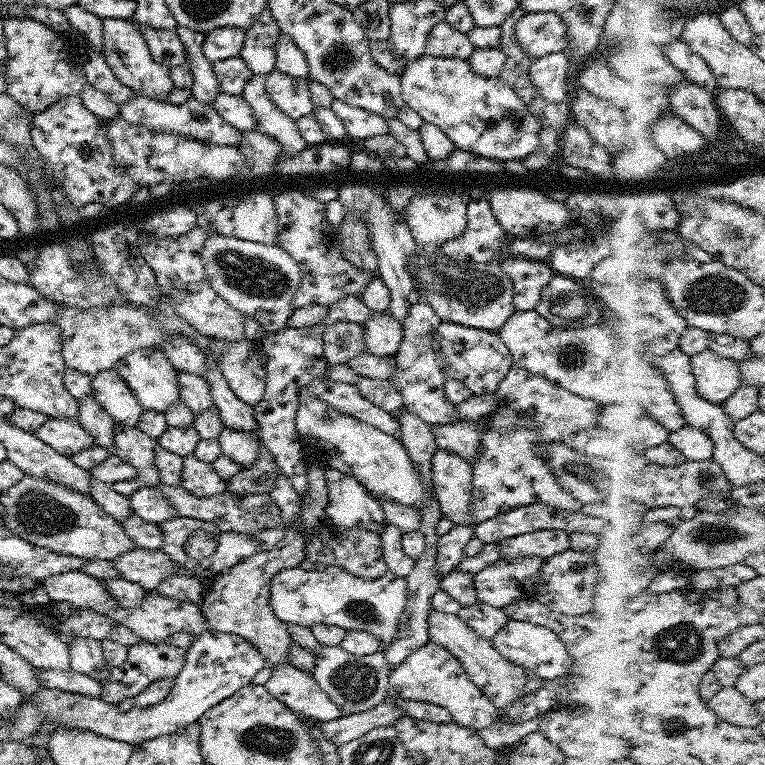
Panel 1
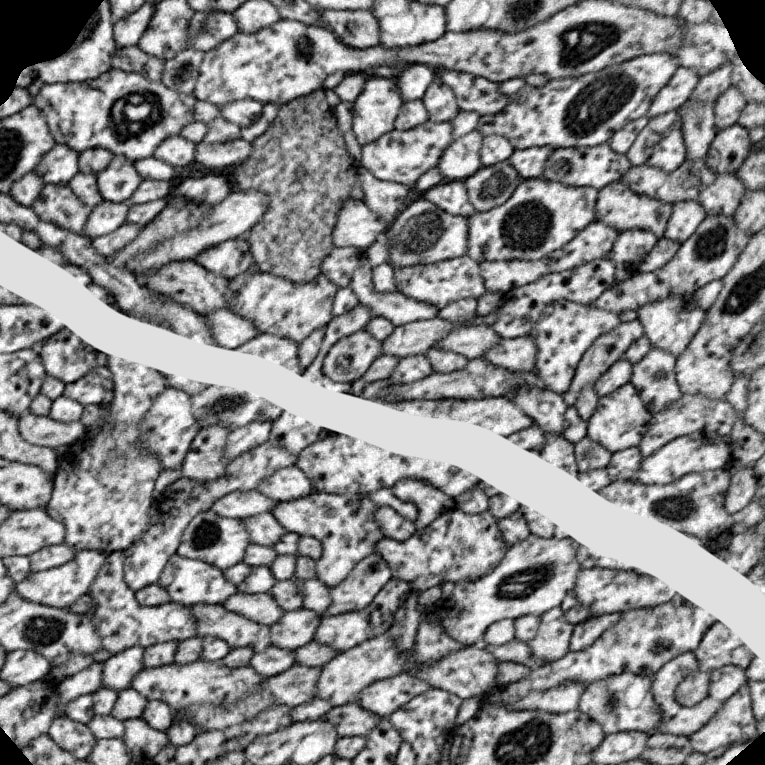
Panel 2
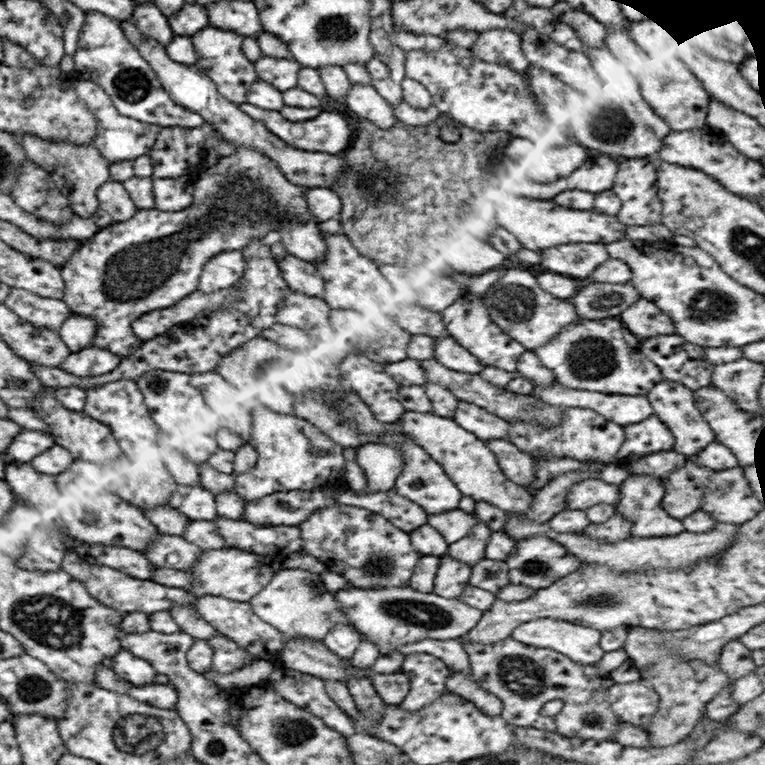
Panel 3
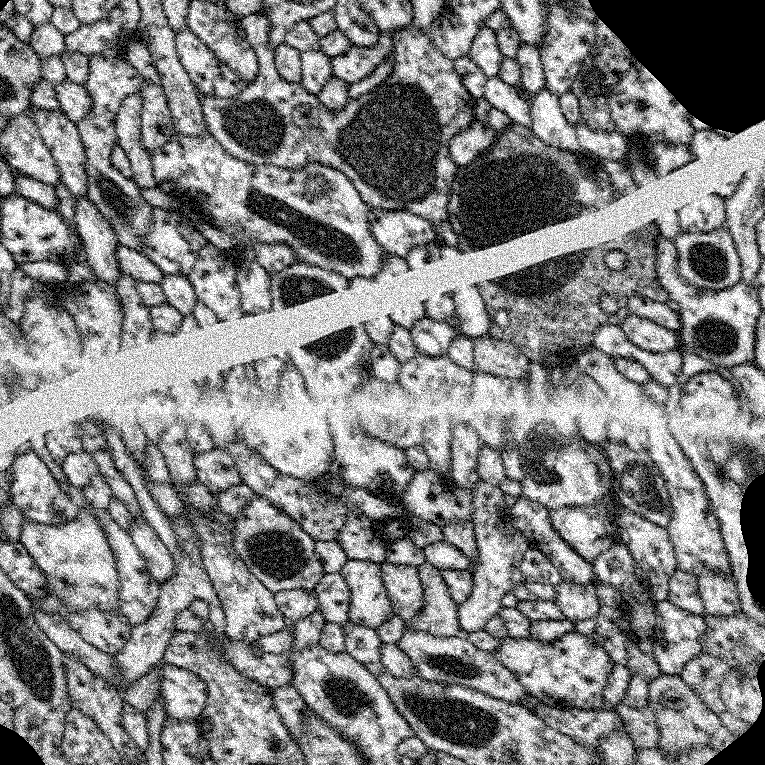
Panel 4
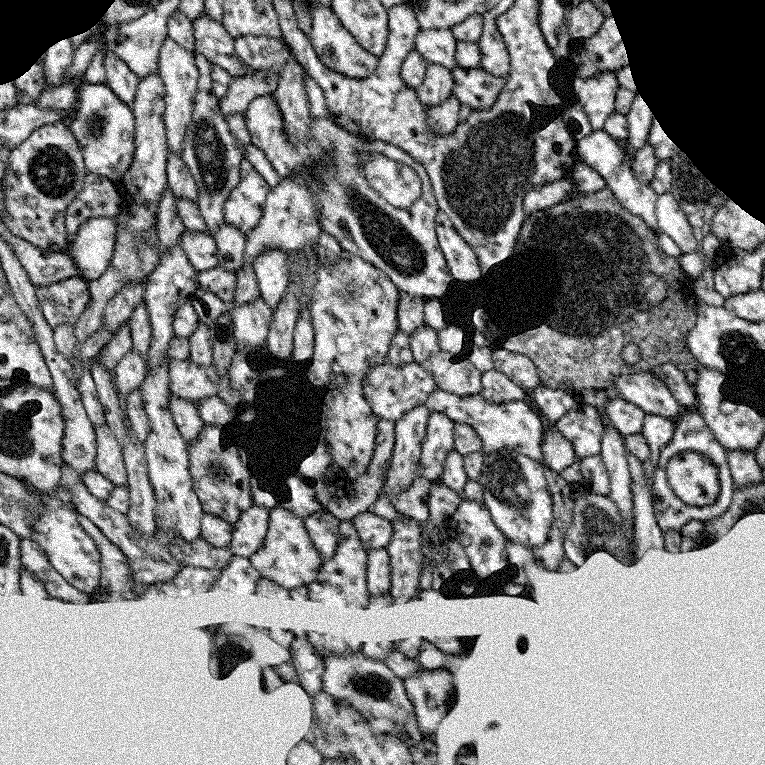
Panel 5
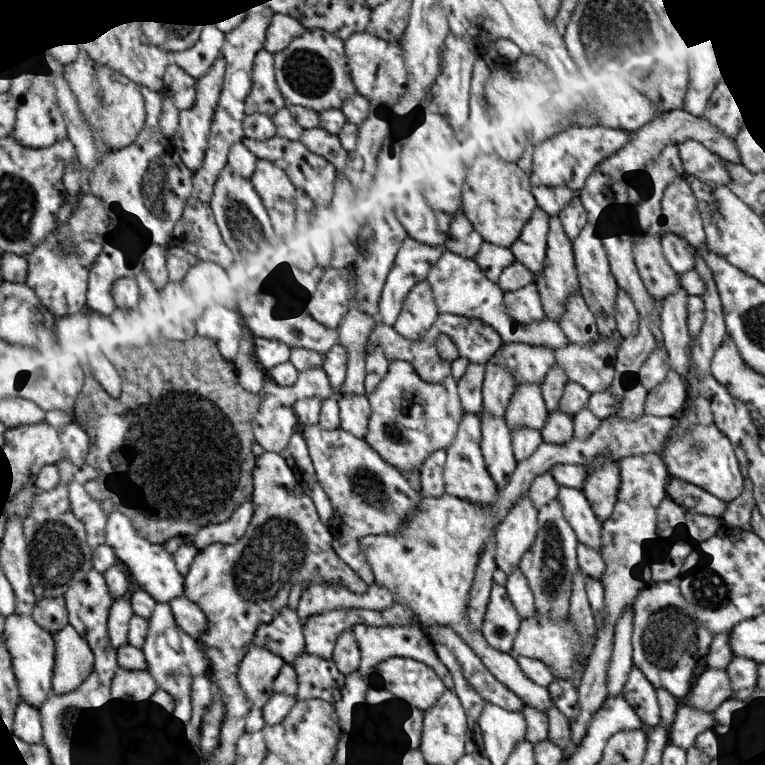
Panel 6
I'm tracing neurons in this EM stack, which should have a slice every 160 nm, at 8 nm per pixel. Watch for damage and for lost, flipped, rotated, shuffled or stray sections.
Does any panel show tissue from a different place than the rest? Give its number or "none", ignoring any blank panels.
none

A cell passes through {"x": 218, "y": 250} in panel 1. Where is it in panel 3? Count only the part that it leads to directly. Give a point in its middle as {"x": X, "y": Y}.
{"x": 305, "y": 312}

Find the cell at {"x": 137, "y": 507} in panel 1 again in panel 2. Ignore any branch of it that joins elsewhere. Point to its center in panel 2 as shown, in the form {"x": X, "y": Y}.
{"x": 293, "y": 630}

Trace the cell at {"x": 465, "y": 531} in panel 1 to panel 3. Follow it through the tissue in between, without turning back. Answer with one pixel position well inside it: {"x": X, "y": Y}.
{"x": 452, "y": 578}

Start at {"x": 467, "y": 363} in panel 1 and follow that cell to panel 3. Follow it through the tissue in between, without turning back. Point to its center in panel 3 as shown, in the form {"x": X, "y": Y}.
{"x": 467, "y": 322}

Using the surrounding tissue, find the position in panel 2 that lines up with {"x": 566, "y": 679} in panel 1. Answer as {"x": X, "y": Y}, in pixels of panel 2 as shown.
{"x": 722, "y": 465}

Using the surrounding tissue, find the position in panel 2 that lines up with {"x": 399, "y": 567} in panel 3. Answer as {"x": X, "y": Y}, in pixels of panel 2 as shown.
{"x": 502, "y": 543}

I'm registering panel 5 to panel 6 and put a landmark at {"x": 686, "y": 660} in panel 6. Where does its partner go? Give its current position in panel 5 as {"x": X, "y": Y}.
{"x": 73, "y": 105}

